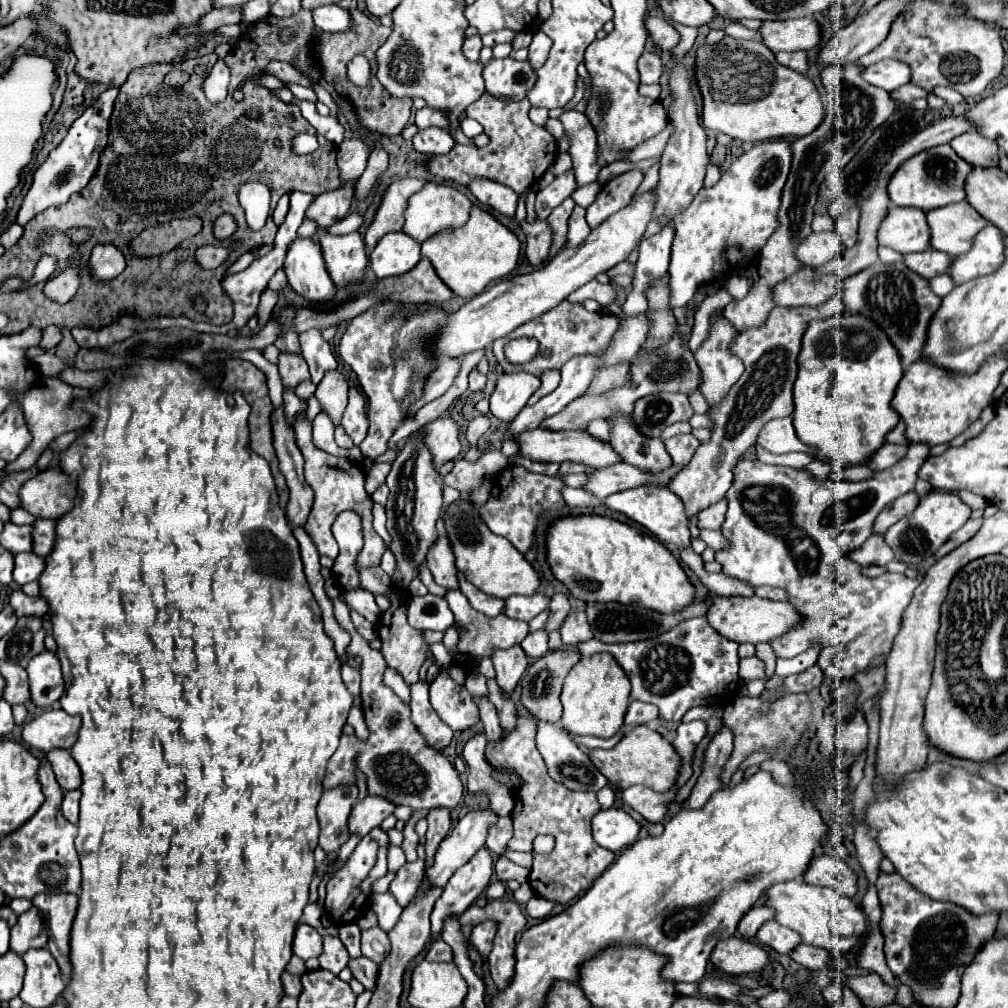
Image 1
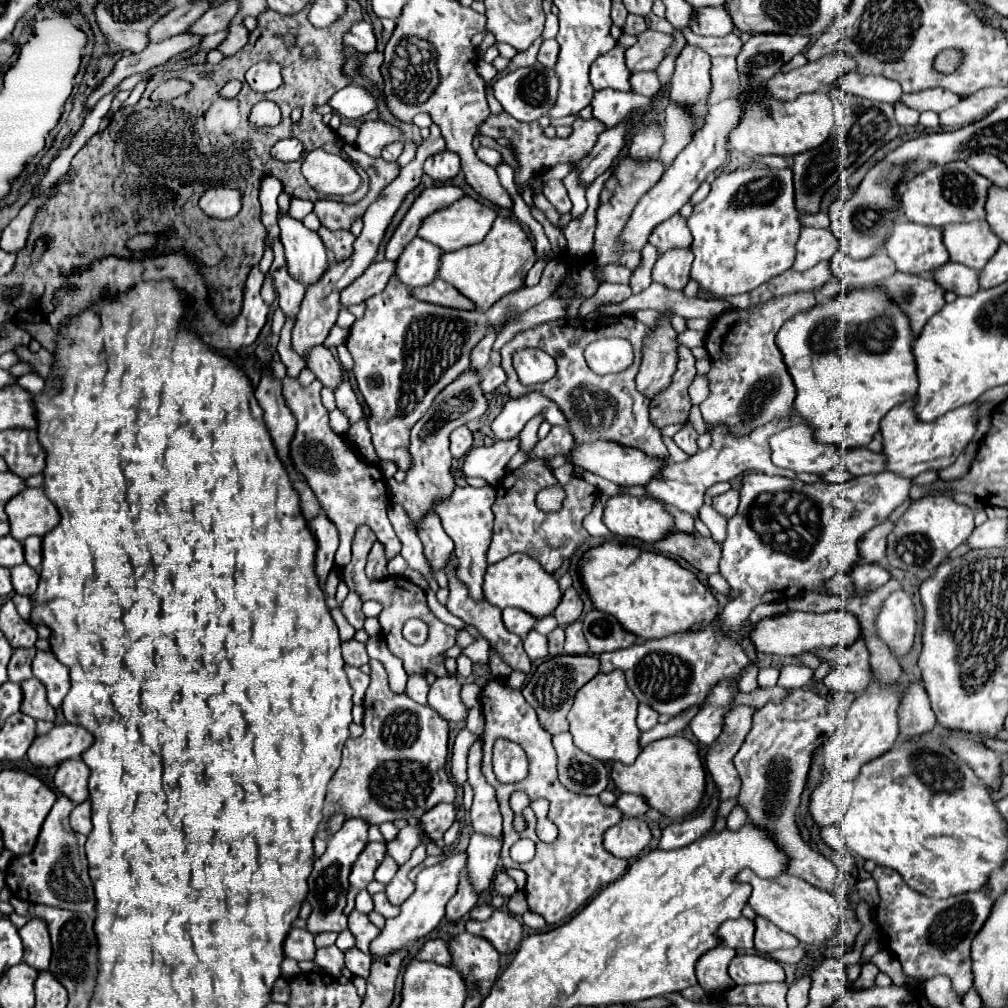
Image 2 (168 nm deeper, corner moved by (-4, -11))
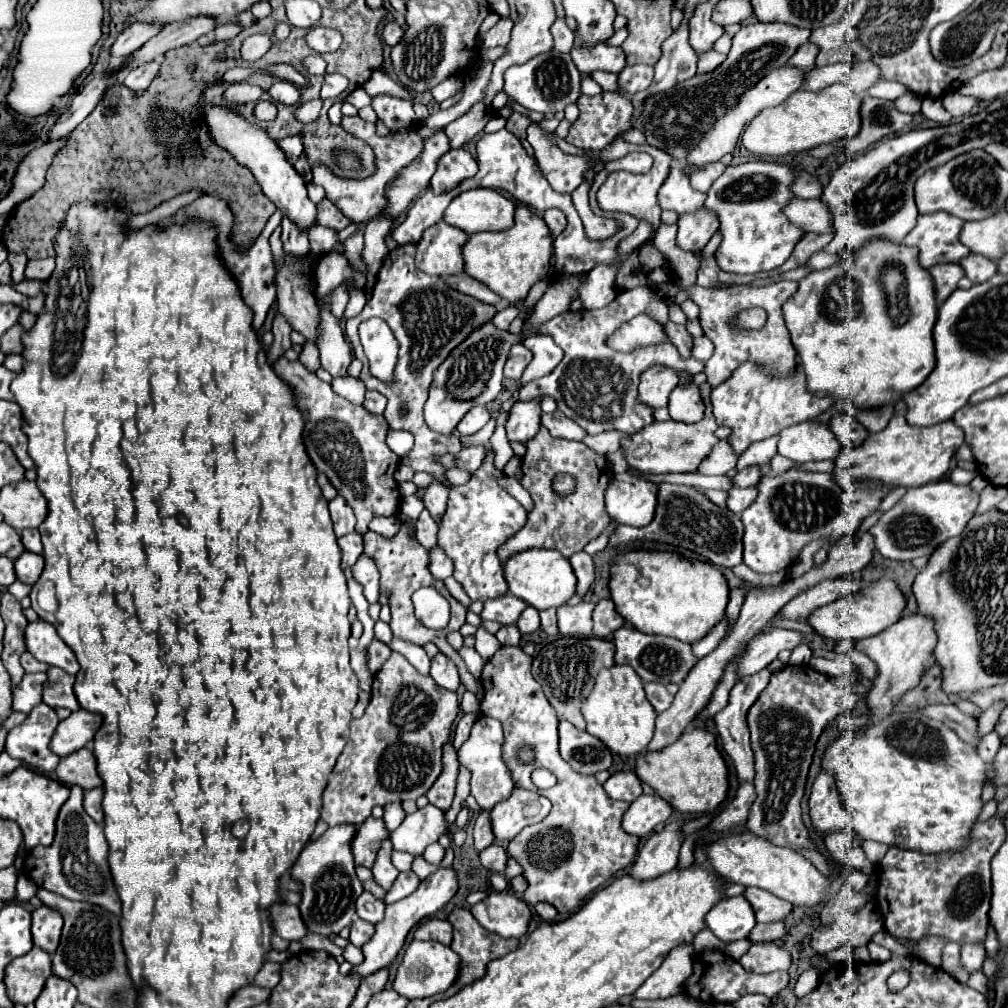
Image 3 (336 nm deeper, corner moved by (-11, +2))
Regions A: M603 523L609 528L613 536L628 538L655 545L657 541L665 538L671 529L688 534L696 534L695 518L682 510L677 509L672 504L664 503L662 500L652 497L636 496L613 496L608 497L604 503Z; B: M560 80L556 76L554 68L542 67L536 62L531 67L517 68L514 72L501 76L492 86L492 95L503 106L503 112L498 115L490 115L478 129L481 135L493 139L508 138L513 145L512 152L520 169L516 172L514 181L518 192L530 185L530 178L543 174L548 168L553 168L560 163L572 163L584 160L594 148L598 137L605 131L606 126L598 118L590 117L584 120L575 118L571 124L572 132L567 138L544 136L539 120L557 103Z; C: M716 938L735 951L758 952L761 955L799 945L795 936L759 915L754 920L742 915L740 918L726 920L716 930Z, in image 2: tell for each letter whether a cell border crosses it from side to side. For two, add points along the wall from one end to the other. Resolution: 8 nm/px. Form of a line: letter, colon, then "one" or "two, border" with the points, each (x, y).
A: two, border (653, 499), (658, 501), (672, 516), (674, 528)
B: two, border (503, 111), (514, 119), (538, 121)
C: two, border (754, 920), (753, 948), (755, 951)

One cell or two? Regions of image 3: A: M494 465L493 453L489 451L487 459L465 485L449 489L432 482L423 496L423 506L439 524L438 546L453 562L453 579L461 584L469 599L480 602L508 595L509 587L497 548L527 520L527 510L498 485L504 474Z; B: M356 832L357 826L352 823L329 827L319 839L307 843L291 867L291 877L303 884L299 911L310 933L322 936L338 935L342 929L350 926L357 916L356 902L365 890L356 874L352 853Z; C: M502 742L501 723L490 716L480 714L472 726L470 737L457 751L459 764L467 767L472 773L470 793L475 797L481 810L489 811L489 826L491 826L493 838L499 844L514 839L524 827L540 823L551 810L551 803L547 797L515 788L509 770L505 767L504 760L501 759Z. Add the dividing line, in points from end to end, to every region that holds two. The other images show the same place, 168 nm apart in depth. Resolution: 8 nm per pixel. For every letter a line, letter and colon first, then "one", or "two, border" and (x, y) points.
A: two, border (450, 489), (446, 499), (445, 510), (441, 521), (438, 523)
B: one
C: two, border (514, 787), (509, 796), (504, 800), (500, 800), (490, 812)

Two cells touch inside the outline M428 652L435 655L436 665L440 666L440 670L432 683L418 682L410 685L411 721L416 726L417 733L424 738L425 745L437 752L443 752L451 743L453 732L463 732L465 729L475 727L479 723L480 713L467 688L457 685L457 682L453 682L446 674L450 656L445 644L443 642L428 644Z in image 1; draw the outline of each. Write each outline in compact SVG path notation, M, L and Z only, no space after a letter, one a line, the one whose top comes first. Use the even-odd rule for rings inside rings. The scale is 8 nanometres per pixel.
M443 642L428 644L428 652L435 655L440 666L439 674L429 684L428 694L431 706L439 720L454 731L463 732L475 727L480 720L479 707L474 703L469 691L457 685L446 674L450 656Z
M428 682L410 685L411 721L416 726L417 733L424 738L425 745L443 752L451 743L454 730L439 720L431 706L428 689Z

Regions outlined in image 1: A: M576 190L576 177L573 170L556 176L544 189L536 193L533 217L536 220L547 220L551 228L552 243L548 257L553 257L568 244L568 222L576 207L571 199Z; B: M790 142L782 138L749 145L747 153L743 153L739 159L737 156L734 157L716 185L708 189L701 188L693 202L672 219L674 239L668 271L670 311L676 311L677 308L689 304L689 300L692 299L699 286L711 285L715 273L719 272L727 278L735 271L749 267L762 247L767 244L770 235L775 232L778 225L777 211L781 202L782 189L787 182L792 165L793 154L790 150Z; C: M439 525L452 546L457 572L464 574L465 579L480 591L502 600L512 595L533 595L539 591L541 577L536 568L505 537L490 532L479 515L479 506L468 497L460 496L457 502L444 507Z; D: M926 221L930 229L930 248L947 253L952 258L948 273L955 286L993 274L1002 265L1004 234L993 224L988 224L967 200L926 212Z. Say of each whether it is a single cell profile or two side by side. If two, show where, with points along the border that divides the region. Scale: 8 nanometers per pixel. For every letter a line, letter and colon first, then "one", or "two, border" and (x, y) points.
A: two, border (570, 196), (565, 198), (546, 217), (547, 219)
B: one
C: one
D: two, border (988, 224), (975, 236), (971, 247), (966, 252), (952, 258)

